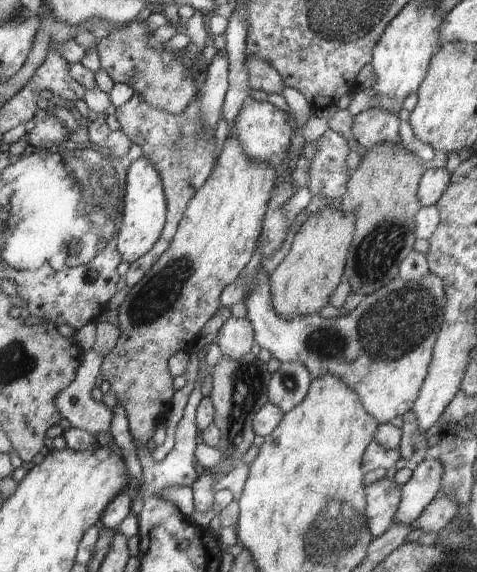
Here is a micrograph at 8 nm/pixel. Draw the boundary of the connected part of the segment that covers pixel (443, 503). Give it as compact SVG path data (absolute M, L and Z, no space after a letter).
M440 491L419 516L423 532L444 532L446 524L454 520L459 508L457 502Z

